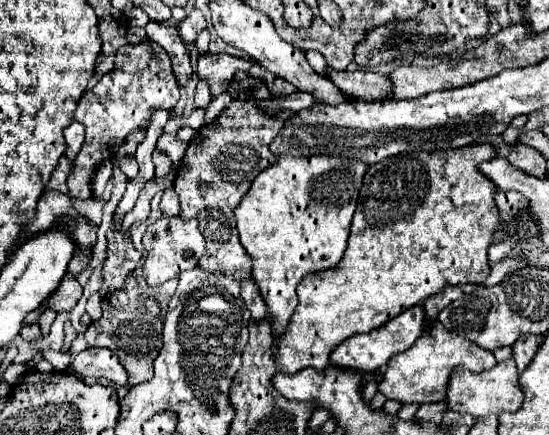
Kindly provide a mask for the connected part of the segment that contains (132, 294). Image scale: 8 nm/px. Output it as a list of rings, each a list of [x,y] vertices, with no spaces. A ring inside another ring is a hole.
[[[133,275],[127,277],[123,289],[115,291],[115,295],[111,295],[111,297],[103,299],[103,305],[101,305],[103,317],[101,317],[101,321],[91,323],[87,327],[85,337],[91,347],[109,347],[111,351],[115,351],[121,365],[129,373],[129,385],[135,387],[135,385],[149,381],[153,377],[153,361],[159,355],[159,349],[163,345],[163,337],[161,337],[161,327],[155,325],[153,317],[151,317],[151,321],[149,319],[145,321],[143,307],[131,307],[131,305],[157,305],[155,299],[141,295]],[[125,305],[129,305],[129,307],[125,309]]]

